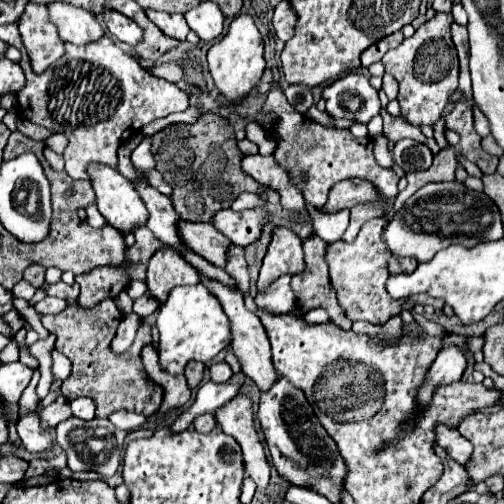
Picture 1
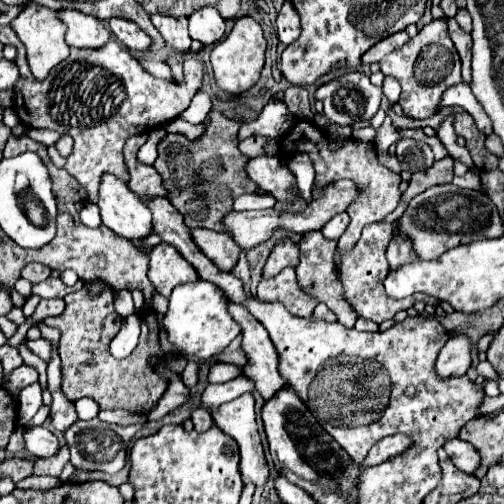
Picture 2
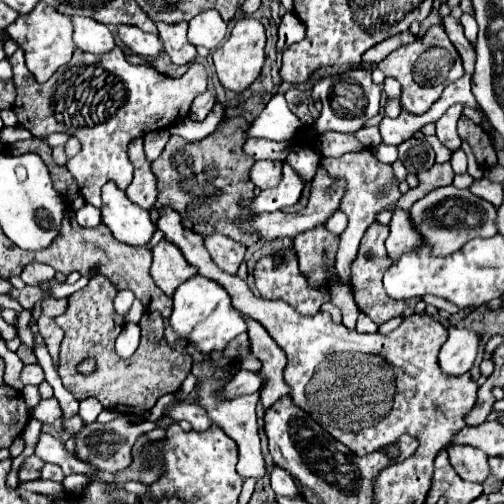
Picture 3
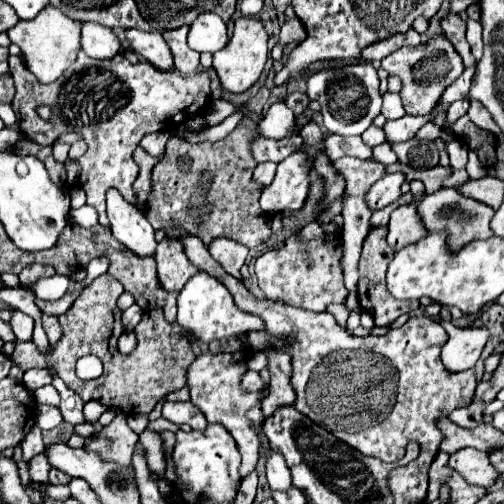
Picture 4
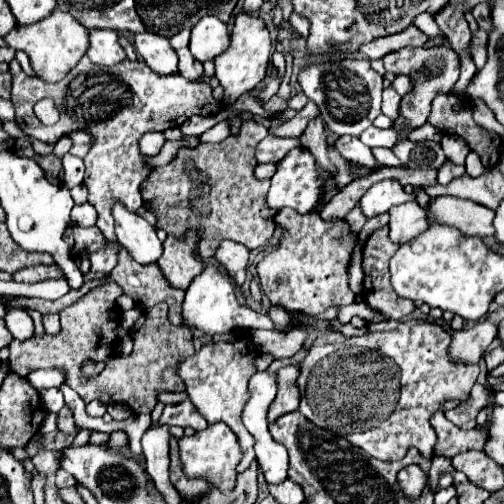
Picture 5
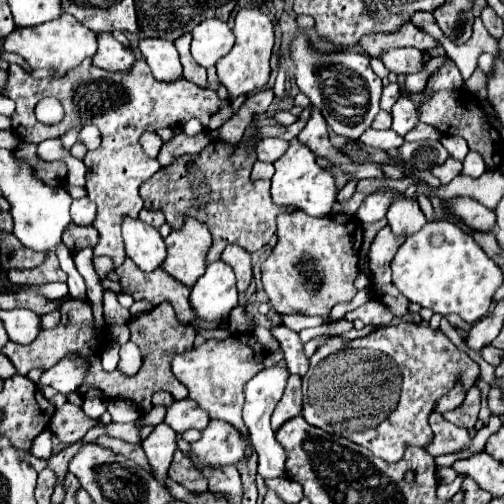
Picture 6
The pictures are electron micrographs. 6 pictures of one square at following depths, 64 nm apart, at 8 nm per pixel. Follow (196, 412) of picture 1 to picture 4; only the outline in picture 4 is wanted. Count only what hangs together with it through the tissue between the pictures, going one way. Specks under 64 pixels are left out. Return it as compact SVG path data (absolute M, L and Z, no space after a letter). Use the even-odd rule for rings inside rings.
M248 370L248 372L242 376L240 386L242 386L244 390L248 390L248 392L258 392L258 390L264 390L264 384L262 384L260 374L258 374L258 372L252 372L252 370Z

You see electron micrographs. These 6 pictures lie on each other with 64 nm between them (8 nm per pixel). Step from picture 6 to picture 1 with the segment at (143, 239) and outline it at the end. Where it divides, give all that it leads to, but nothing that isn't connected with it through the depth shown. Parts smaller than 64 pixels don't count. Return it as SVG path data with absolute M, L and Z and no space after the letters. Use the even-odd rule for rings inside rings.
M88 164L88 174L96 192L96 206L110 226L130 232L134 226L146 224L148 210L126 176L108 164Z

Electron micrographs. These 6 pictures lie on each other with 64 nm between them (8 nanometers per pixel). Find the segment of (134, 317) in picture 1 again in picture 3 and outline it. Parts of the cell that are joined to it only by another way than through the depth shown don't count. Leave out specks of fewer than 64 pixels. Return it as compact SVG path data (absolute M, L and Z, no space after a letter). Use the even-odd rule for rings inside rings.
M128 322L118 336L116 354L120 358L128 358L138 348L138 342L140 342L140 326L134 324L134 322Z

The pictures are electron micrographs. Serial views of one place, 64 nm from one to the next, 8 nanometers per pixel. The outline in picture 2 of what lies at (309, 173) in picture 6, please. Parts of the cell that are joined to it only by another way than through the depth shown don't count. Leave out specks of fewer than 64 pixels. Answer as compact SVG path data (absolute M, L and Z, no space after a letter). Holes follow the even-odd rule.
M242 194L234 200L234 210L264 210L272 208L276 204L276 198L268 194Z

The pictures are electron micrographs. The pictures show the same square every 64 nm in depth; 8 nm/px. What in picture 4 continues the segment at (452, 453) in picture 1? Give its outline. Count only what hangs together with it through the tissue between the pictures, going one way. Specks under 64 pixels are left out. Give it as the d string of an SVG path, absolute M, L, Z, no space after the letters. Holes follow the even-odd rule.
M462 448L450 454L450 466L470 484L478 486L492 486L498 478L496 468L488 460L488 452L480 452L474 448Z

